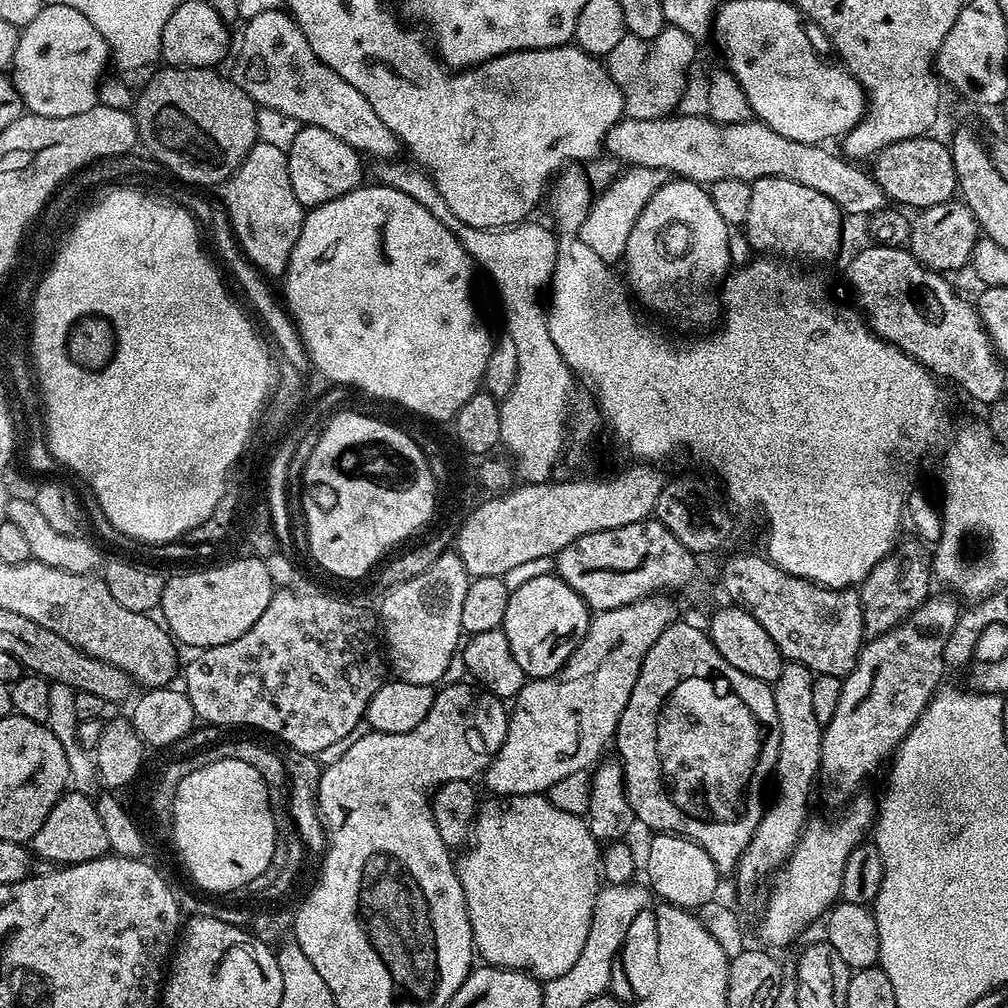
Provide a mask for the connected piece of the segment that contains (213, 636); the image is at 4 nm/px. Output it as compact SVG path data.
M247 555L239 559L217 568L184 572L181 576L169 575L165 579L158 612L181 645L189 644L192 650L222 646L246 634L246 630L262 618L262 610L270 606L274 591L270 573L263 559Z

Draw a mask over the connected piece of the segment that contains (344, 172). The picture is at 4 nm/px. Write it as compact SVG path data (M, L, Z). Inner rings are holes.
M310 125L301 127L292 145L287 148L290 186L294 186L294 195L305 209L316 208L330 202L350 190L361 187L365 179L364 168L360 165L361 153L352 149L342 139L336 138L327 130Z

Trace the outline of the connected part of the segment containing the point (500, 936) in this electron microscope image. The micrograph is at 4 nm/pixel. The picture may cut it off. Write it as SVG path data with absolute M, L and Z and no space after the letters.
M547 795L505 796L496 803L500 804L481 803L479 805L470 829L470 843L459 853L461 856L458 856L455 861L456 873L462 882L462 894L468 903L468 917L472 927L472 943L479 959L480 956L484 959L481 961L485 965L494 968L530 970L531 975L535 978L547 982L566 974L566 970L570 970L570 966L574 966L574 962L578 962L578 954L582 954L582 946L586 946L586 934L590 934L590 922L594 914L596 893L602 884L602 848L590 834L588 821L584 816L566 814L562 810L558 810L558 806L554 806L549 802Z

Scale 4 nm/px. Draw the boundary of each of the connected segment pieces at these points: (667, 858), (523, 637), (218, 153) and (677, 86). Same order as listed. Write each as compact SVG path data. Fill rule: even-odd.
M656 834L648 844L648 880L651 891L661 897L663 903L675 904L677 908L699 910L703 904L717 899L716 887L722 880L722 874L716 869L716 864L692 840L685 836L671 834Z
M555 574L530 578L530 582L522 582L518 590L509 592L506 602L506 614L504 615L503 630L506 638L510 638L510 650L514 650L514 659L518 666L522 666L525 677L552 676L572 657L572 651L582 642L582 638L588 629L590 609L584 603L583 598L566 582Z
M171 66L161 67L161 72L156 72L148 80L148 85L144 89L139 89L138 95L134 100L134 115L136 117L136 134L141 145L148 147L147 155L154 158L157 165L160 164L164 168L169 168L174 175L180 180L185 180L186 185L196 186L192 184L217 184L223 185L238 170L238 166L246 158L246 154L250 154L250 150L258 143L256 135L256 113L258 111L257 104L248 97L246 90L242 90L242 86L238 86L231 75L220 73L216 68L173 68Z
M666 26L652 40L626 34L606 58L612 81L624 98L624 116L650 121L671 115L678 107L689 72L694 63L696 42L677 27Z

